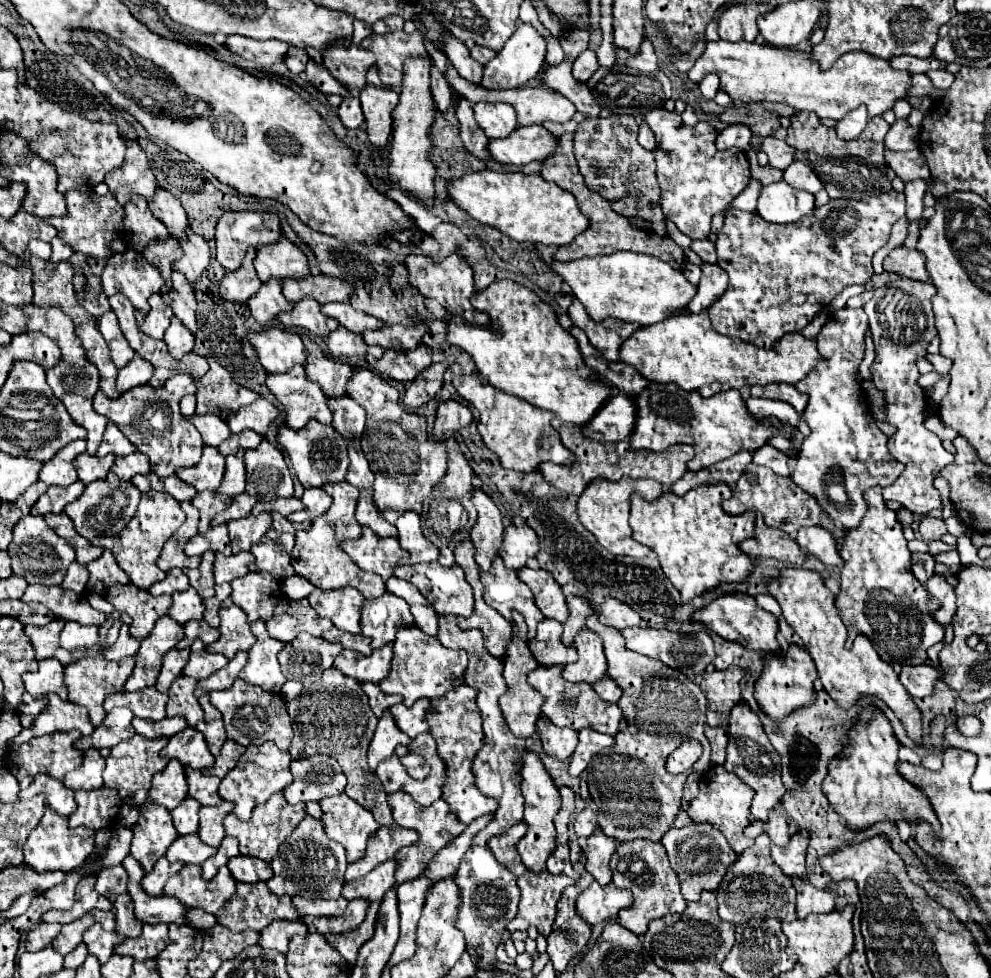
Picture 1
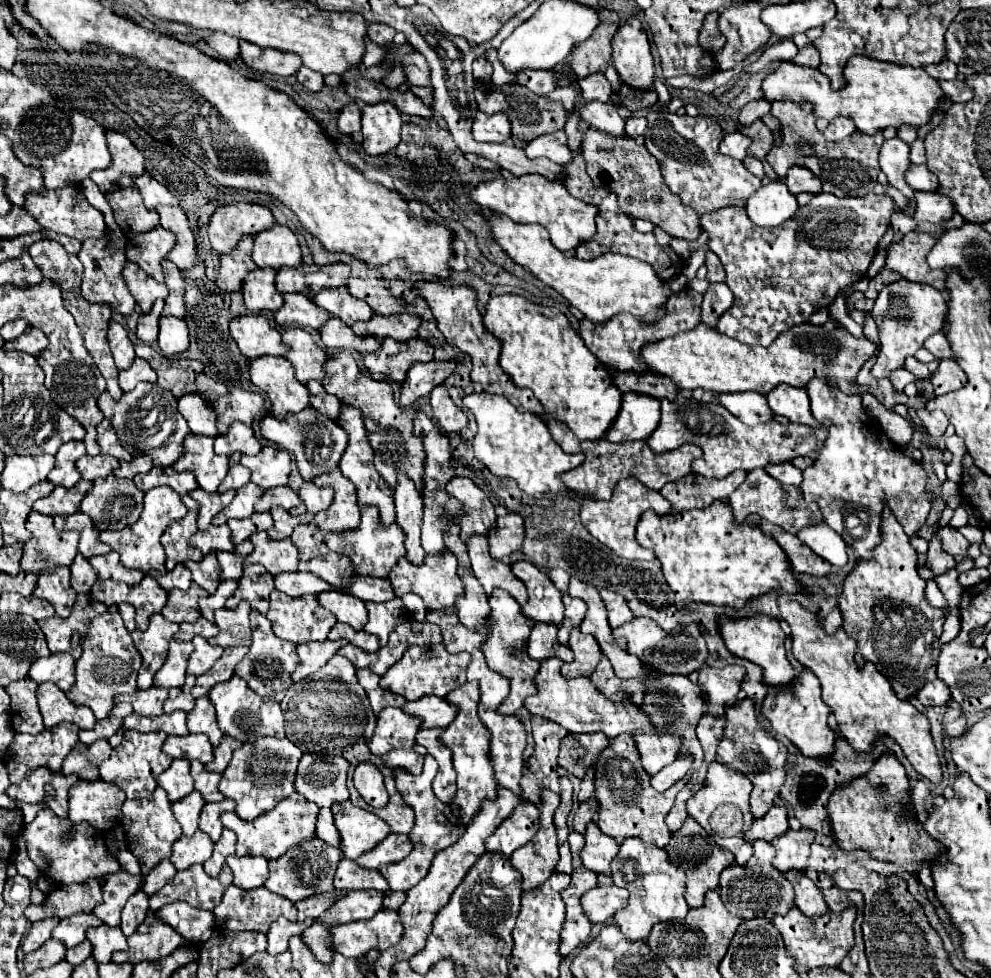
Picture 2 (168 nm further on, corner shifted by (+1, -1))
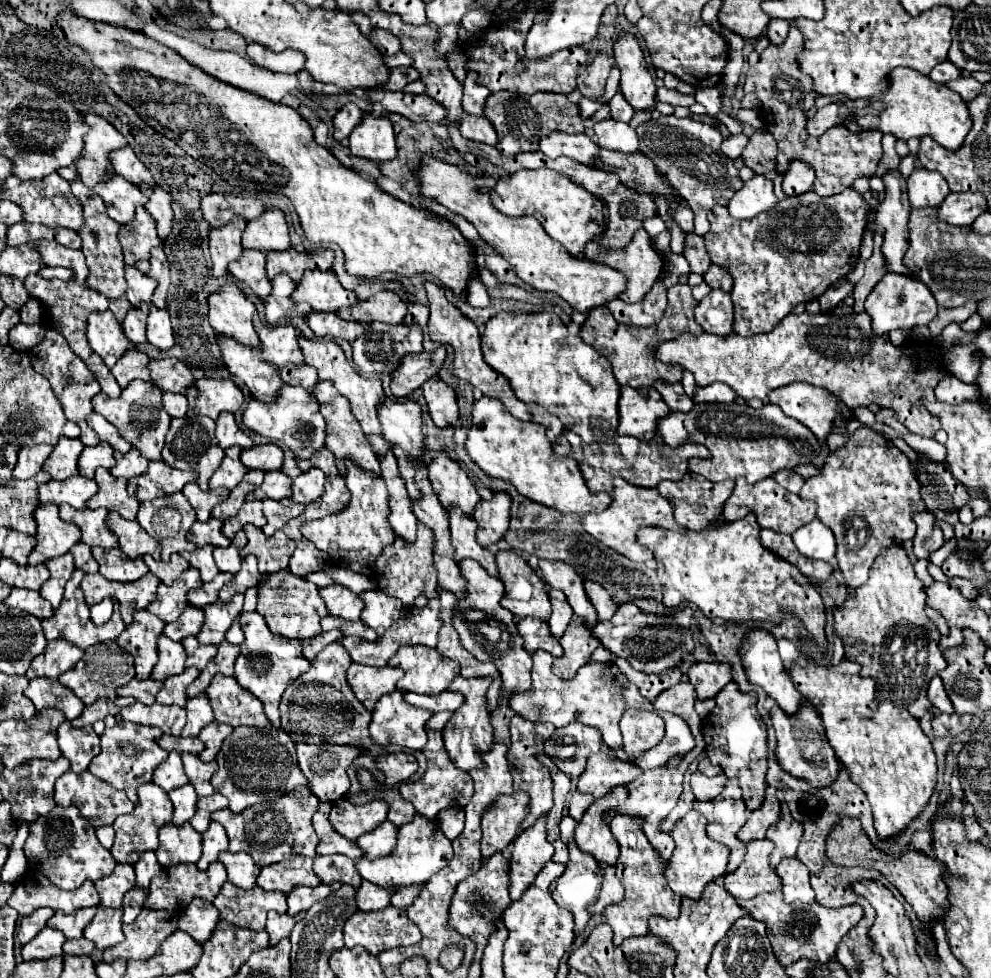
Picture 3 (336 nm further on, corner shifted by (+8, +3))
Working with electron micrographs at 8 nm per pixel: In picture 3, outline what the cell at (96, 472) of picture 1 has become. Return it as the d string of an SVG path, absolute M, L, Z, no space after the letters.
M99 443L95 447L85 447L79 459L79 475L93 479L97 467L111 469L115 463L113 459L113 449L107 443Z

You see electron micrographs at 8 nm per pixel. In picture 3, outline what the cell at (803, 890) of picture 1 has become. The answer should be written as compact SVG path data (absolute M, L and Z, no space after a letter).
M783 859L775 871L783 883L785 903L813 903L815 901L815 893L809 883L809 869L799 859Z

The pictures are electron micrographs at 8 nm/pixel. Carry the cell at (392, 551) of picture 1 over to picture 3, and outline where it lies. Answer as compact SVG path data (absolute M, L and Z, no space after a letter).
M349 463L347 467L347 487L351 489L351 501L345 511L327 515L325 519L305 521L301 525L301 533L309 539L317 549L329 553L341 565L357 571L357 573L373 573L373 565L377 555L395 541L395 531L389 527L389 493L381 477L375 473L363 471L357 465Z

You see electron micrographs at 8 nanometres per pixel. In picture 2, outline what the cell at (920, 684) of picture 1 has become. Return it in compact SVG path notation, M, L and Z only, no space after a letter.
M936 679L932 683L926 683L926 687L918 693L918 701L924 707L940 707L940 705L948 705L952 701L952 697L950 697L948 685L944 681Z

